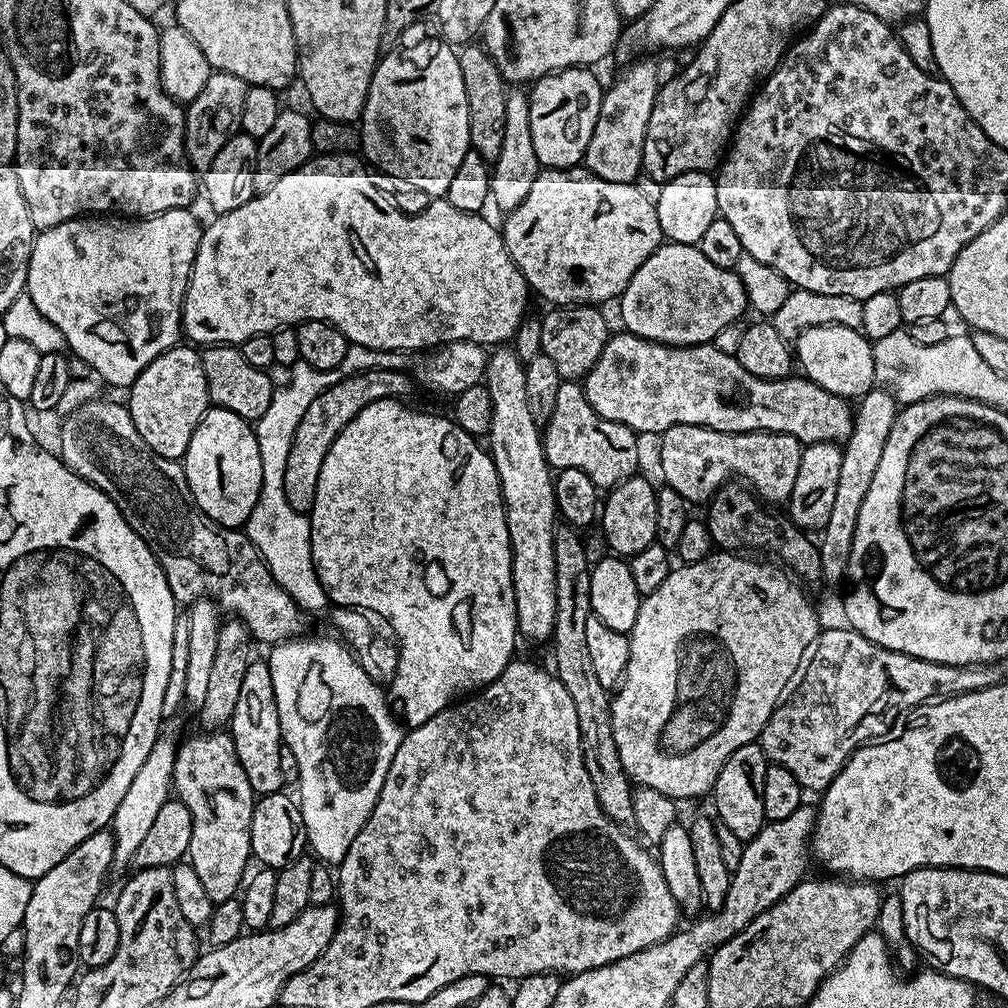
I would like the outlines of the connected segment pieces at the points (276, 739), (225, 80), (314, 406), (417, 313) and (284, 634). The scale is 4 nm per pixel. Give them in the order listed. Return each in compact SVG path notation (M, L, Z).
M253 659L243 675L242 692L230 721L230 735L234 742L234 750L238 754L238 762L242 762L242 770L246 770L246 779L257 797L281 791L286 784L278 768L278 752L282 737L278 706L272 699L273 694L274 678L270 674L267 659Z
M215 70L209 71L206 86L202 86L202 94L194 98L184 113L184 149L188 155L188 163L203 174L214 162L218 150L230 142L230 138L240 131L242 122L242 106L246 103L246 94L250 85L238 74L226 74Z
M366 370L342 378L342 382L334 382L334 386L322 390L322 394L310 402L306 414L302 414L302 422L298 422L298 430L294 430L294 442L290 442L290 458L286 458L286 502L290 502L294 510L311 513L318 494L318 474L322 474L322 462L326 462L334 438L338 438L340 431L363 408L370 406L370 402L408 398L404 396L411 394L412 384L413 377L407 371Z
M352 154L334 156L317 155L284 177L278 178L270 190L253 195L246 206L238 206L238 210L221 212L215 217L212 225L205 227L201 234L201 242L194 258L192 273L189 276L188 289L185 291L184 306L181 310L183 335L189 336L196 346L214 344L231 344L239 346L246 338L271 334L281 326L295 326L303 320L325 320L330 322L348 340L349 345L361 348L377 348L391 352L415 353L416 348L435 350L441 344L469 340L485 346L500 346L511 341L520 324L526 318L524 312L528 308L530 289L518 266L510 258L504 245L504 234L487 220L487 215L475 212L463 212L458 206L450 206L447 198L432 198L427 201L421 212L407 216L400 208L395 208L380 193L380 188L360 169L361 161Z
M103 398L86 401L73 412L67 413L63 420L58 447L60 459L71 472L77 472L83 480L102 490L114 502L114 506L118 506L122 518L130 522L134 534L138 534L142 542L150 546L162 566L170 594L177 605L191 606L196 600L205 598L214 600L221 609L229 608L232 611L229 613L235 614L248 627L253 641L261 640L267 646L300 638L307 633L304 631L308 628L309 617L304 609L289 598L286 590L282 590L282 586L272 579L266 562L248 535L240 530L219 528L201 512L186 482L183 463L154 454L154 450L142 442L142 434L138 434L138 426L134 426L123 403L115 404Z

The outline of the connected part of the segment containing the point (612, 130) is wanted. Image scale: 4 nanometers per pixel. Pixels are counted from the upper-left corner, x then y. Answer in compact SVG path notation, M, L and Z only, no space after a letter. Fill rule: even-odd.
M636 58L627 65L628 68L612 85L603 89L604 97L600 103L600 109L598 110L598 122L594 122L594 134L590 134L590 142L586 146L586 154L582 161L583 167L589 172L593 172L598 178L602 178L606 182L618 182L619 184L633 183L637 178L636 175L641 175L644 166L644 143L646 142L646 122L650 122L650 110L654 110L654 102L656 96L660 92L660 79L658 78L658 70L656 69L656 60L652 58Z

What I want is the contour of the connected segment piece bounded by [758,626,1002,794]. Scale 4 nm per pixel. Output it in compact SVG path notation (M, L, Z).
M850 626L844 628L825 627L816 637L815 644L808 650L798 675L776 705L769 721L758 739L760 749L768 755L769 761L794 774L801 789L808 788L815 794L823 793L830 782L840 773L842 766L863 744L889 735L888 727L896 719L937 698L961 696L967 692L981 692L991 684L999 684L1002 673L996 666L973 666L959 668L938 662L926 662L910 654L895 652L870 642Z

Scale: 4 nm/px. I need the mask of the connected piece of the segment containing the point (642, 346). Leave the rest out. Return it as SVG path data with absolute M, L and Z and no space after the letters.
M625 330L618 332L617 336L616 333L609 335L606 346L598 358L598 362L589 370L587 376L584 377L582 387L586 398L590 402L590 406L594 406L594 410L599 416L606 418L610 422L625 424L625 426L631 428L637 434L643 434L643 432L663 434L670 426L689 424L690 426L702 426L703 428L718 430L719 432L781 432L787 436L795 436L801 445L807 446L809 444L817 444L818 442L830 442L831 444L843 442L852 433L852 420L854 416L850 411L849 401L842 396L832 396L830 390L822 390L822 386L818 386L813 380L809 380L803 375L789 374L782 380L763 380L754 374L750 374L750 370L743 368L737 362L735 356L722 354L722 350L718 350L715 343L676 347L674 345L656 344L654 341L643 340L642 337L636 337Z

